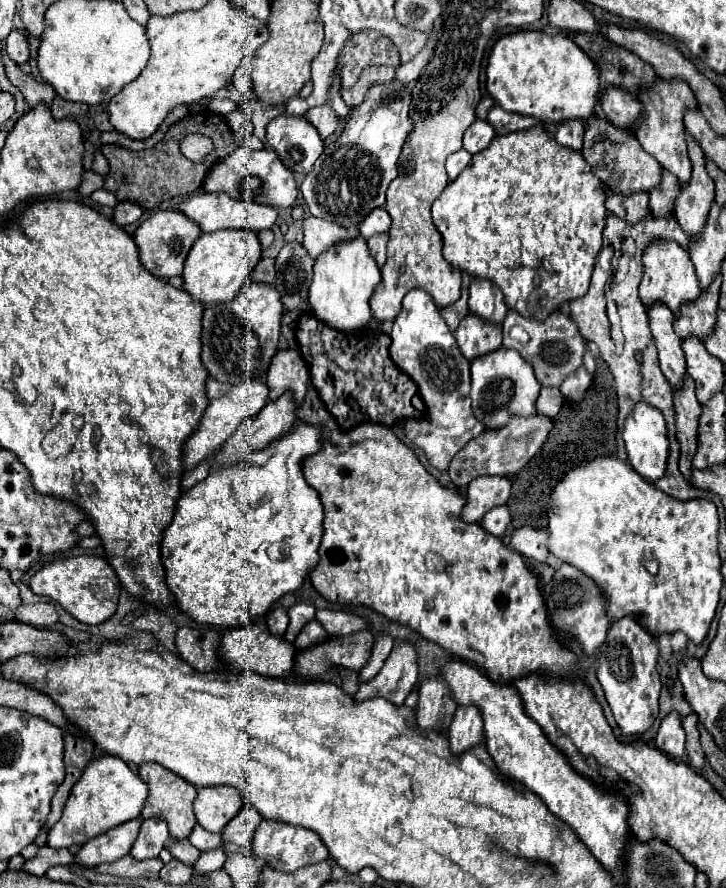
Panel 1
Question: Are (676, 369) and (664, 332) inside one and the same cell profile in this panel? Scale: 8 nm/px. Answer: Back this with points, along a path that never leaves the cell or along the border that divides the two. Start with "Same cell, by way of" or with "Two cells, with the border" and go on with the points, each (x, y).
Same cell, by way of (669, 351)

